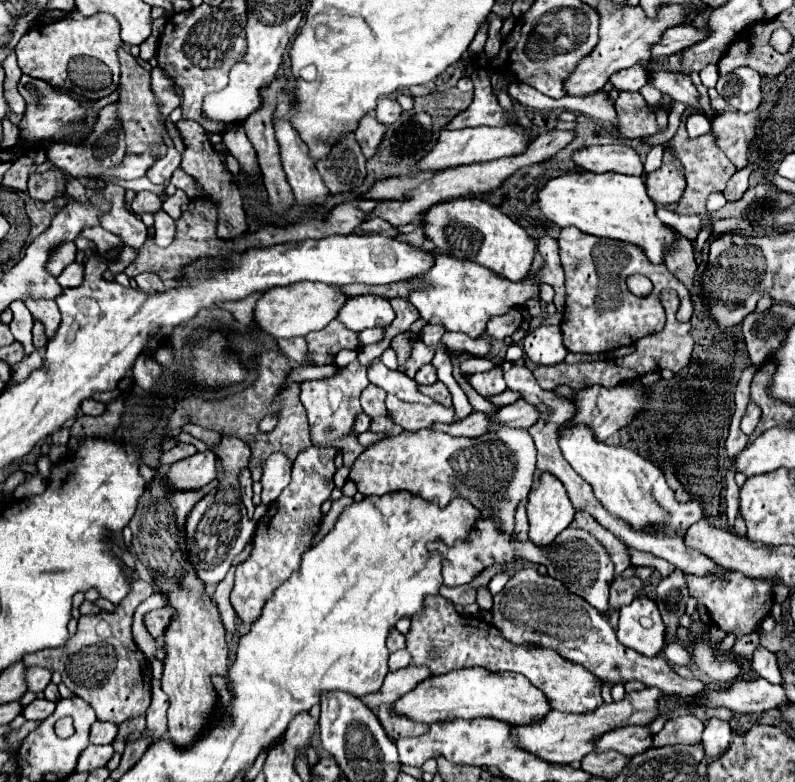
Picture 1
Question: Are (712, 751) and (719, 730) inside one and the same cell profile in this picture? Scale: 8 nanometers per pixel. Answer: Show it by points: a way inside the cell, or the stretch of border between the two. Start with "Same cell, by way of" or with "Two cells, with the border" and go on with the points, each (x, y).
Same cell, by way of (714, 741)

